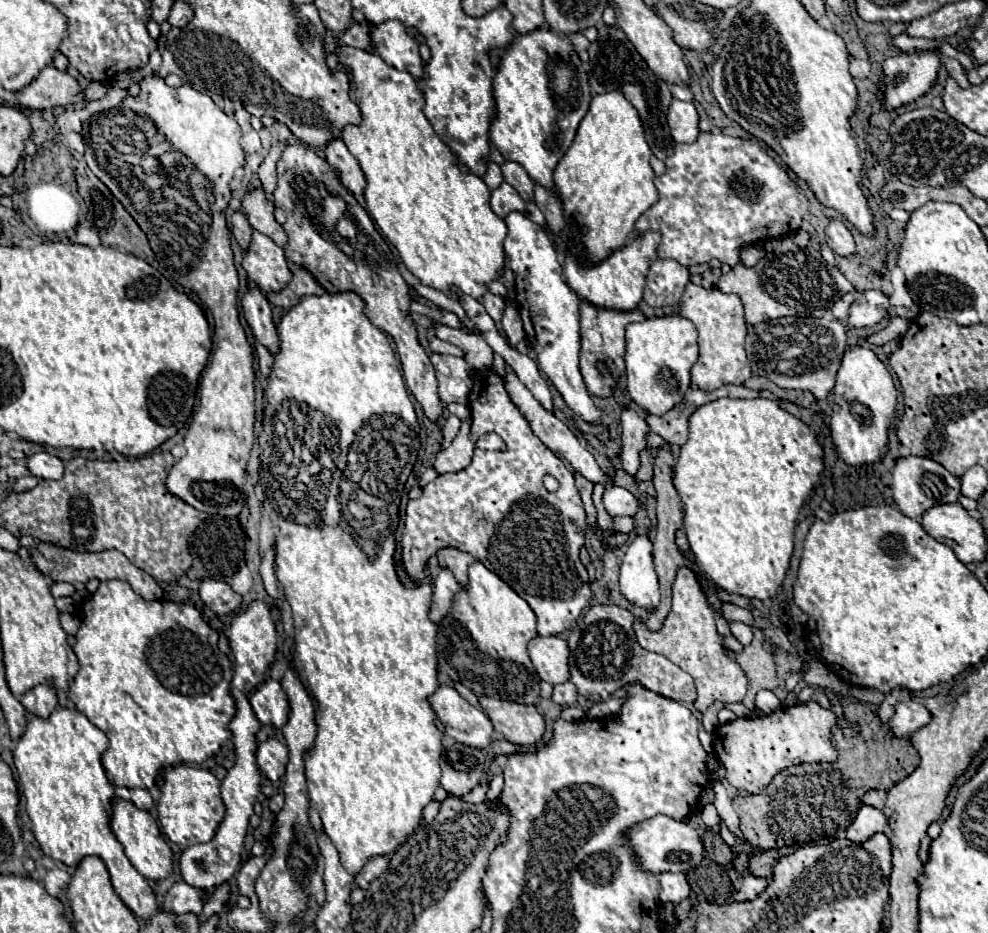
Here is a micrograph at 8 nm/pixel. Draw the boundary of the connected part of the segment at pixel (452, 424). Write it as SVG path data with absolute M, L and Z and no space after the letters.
M450 416L450 418L444 420L444 424L442 424L442 436L444 436L442 448L446 448L454 440L454 436L458 434L458 428L460 428L460 418Z

